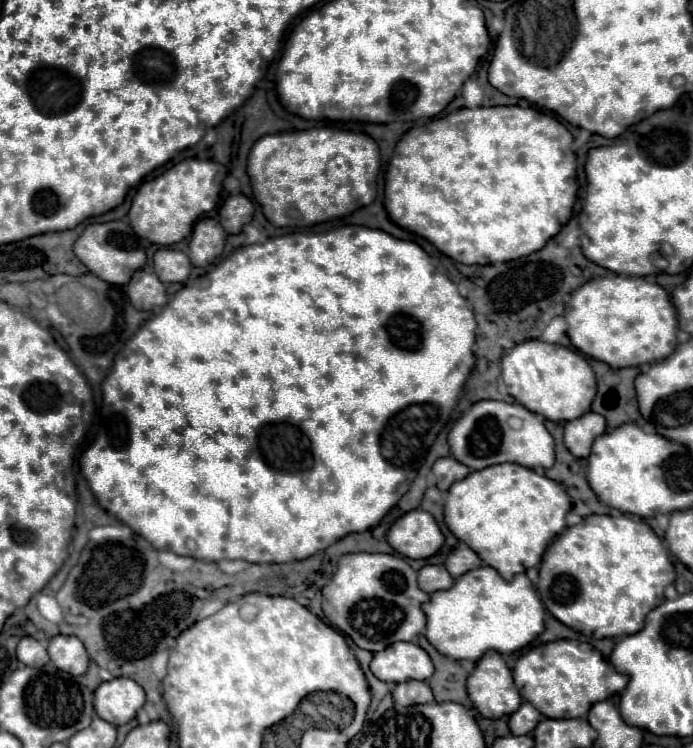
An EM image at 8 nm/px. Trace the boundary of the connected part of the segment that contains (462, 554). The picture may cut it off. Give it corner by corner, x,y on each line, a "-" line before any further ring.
456,548
446,558
446,570
448,570
448,574
452,574
452,578
460,578
468,570
476,570
480,566
482,566
482,562
480,562
478,554
472,552
470,548

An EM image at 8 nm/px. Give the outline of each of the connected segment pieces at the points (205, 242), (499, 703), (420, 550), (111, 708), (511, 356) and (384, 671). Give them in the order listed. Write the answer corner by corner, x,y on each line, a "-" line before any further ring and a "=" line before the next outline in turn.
202,218
194,226
194,234
190,240
190,262
194,266
212,264
224,248
226,232
214,218
=
494,650
484,654
468,676
468,696
484,718
510,716
522,704
510,668
=
410,510
400,516
390,532
388,544
406,558
430,558
444,544
444,536
432,518
424,510
=
114,678
102,682
94,692
96,714
114,726
130,722
144,702
146,694
132,678
=
526,340
502,356
502,380
528,410
542,414
548,420
576,420
590,410
596,396
596,378
584,356
558,344
=
394,642
374,654
370,670
378,680
398,684
406,680
428,680
434,674
434,664
418,644

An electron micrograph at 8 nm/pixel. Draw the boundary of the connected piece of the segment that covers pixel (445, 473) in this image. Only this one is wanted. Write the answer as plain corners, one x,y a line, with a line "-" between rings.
448,456
448,458
438,458
436,464
432,466
432,472
436,476
436,486
442,492
446,492
454,482
466,478
470,470
462,462
456,462
456,458

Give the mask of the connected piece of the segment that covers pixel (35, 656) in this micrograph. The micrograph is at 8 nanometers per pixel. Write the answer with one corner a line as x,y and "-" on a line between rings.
24,636
20,640
20,644
18,644
18,660
24,662
26,666
36,666
36,668
42,668
42,666
46,666
50,662
44,644
38,642
32,636

